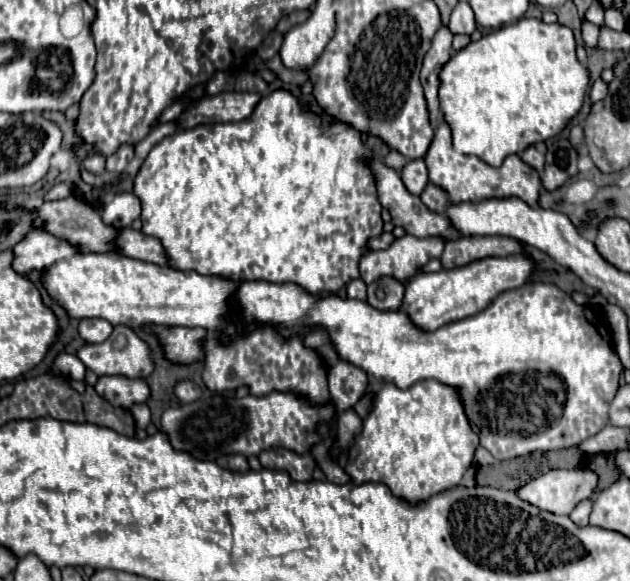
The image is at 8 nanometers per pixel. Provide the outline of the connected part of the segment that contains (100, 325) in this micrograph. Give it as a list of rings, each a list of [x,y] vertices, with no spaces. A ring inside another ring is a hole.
[[[84,318],[78,324],[78,334],[84,342],[90,342],[90,344],[104,342],[112,334],[112,324],[102,318]]]

